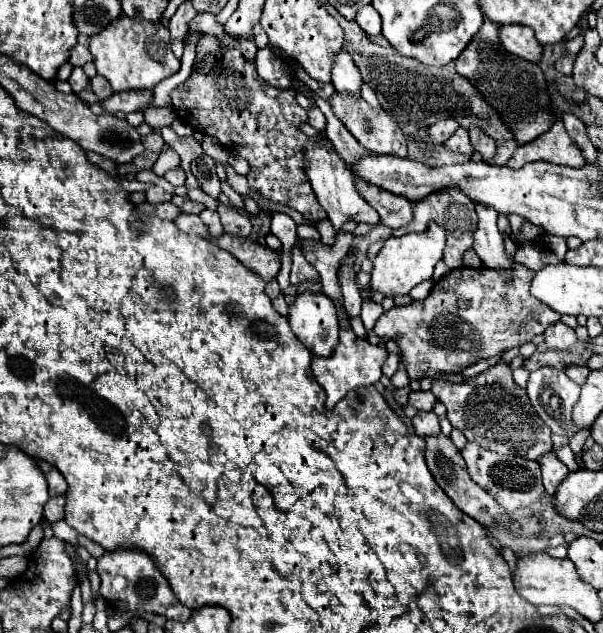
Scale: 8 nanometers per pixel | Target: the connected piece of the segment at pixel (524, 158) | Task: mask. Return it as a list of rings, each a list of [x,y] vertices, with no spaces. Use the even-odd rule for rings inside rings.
[[[560,119],[550,127],[550,131],[542,133],[538,139],[526,145],[520,145],[514,157],[506,165],[512,169],[520,169],[524,163],[530,163],[530,161],[548,161],[556,165],[568,165],[568,167],[586,165],[586,159],[580,147],[570,139]]]

